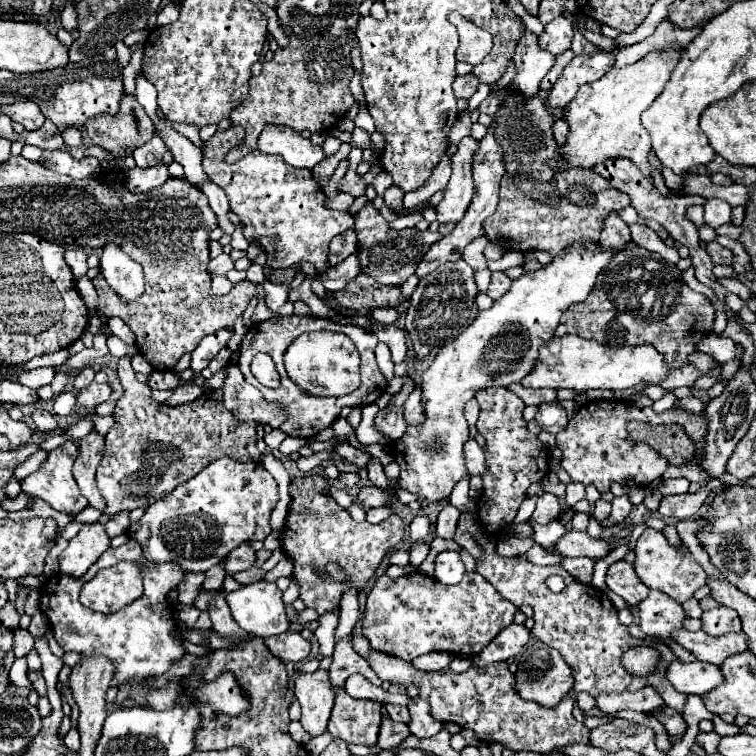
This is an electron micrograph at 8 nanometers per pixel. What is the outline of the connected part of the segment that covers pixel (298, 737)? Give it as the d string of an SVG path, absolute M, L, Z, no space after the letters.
M292 721L289 724L288 732L298 743L306 744L312 738L311 735L303 729L299 721Z

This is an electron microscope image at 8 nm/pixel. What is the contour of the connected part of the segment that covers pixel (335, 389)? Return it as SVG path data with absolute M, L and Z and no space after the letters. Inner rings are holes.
M305 332L291 342L283 362L291 382L313 396L345 396L359 386L359 354L347 336L337 332Z

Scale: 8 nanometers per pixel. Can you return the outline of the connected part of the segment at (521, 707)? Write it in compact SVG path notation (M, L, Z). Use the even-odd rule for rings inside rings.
M361 634L353 636L351 644L353 650L369 662L369 666L383 682L397 686L419 686L421 696L431 704L431 714L439 722L455 722L461 728L471 728L481 742L499 742L511 752L531 750L539 754L547 754L577 742L589 744L589 728L585 728L585 724L575 720L571 714L575 704L571 696L563 696L561 704L555 708L543 708L535 702L521 700L515 692L515 680L505 662L495 662L485 670L473 666L463 674L455 674L451 668L443 668L439 672L421 672L397 656L375 652L369 640Z

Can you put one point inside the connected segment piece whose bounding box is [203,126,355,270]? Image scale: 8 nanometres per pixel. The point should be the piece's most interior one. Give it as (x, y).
(284, 208)

